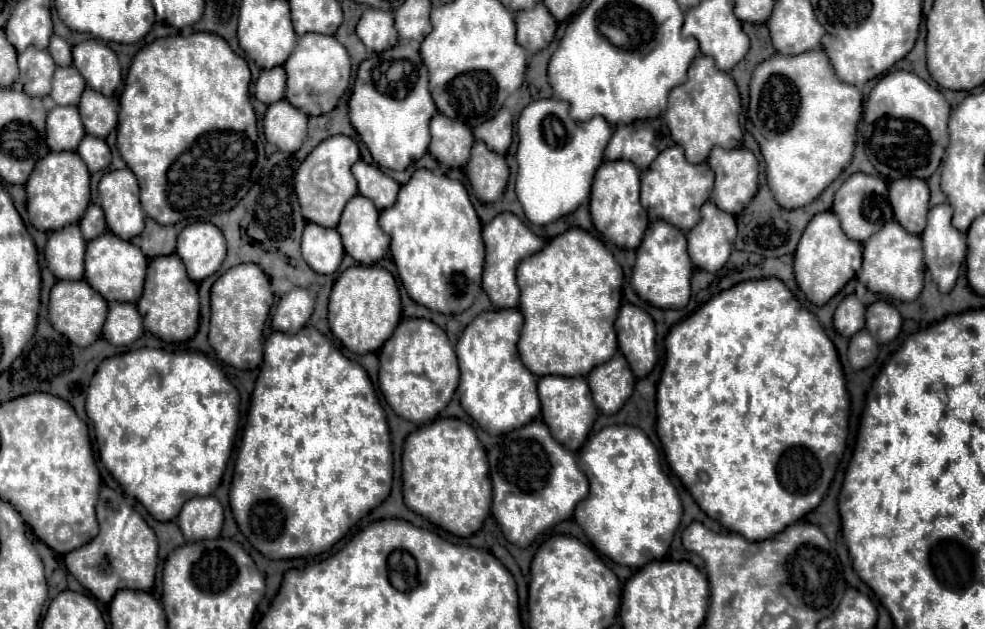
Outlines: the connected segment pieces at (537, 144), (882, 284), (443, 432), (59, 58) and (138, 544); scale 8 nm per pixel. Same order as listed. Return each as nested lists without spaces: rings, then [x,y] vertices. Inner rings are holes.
[[[543,98],[527,104],[517,122],[517,180],[515,192],[531,224],[551,224],[577,210],[591,192],[597,166],[611,138],[611,124],[601,116],[577,122],[569,116],[569,104],[557,98]]]
[[[899,222],[885,224],[869,242],[865,242],[863,250],[863,268],[859,274],[859,280],[865,280],[865,286],[875,294],[885,294],[895,300],[911,302],[919,296],[923,288],[923,246],[921,238],[915,234],[909,234]]]
[[[439,418],[411,432],[403,444],[403,498],[425,520],[447,532],[469,538],[485,522],[491,508],[491,478],[475,428],[459,418]]]
[[[59,36],[51,38],[51,44],[49,44],[47,50],[53,56],[53,60],[57,62],[57,66],[69,66],[73,62],[73,58],[71,58],[71,46],[63,38],[59,38]]]
[[[103,486],[97,504],[99,534],[93,542],[69,552],[65,556],[67,570],[101,602],[111,602],[113,594],[123,588],[149,592],[155,584],[157,570],[157,536],[149,524],[125,504],[123,494]]]

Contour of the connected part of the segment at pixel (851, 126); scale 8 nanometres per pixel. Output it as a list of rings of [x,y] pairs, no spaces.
[[[821,48],[797,56],[771,56],[755,66],[749,88],[749,118],[753,122],[751,134],[761,148],[767,166],[767,184],[773,198],[787,210],[811,204],[843,172],[843,168],[849,166],[853,158],[857,122],[863,112],[861,92],[837,78],[827,54]]]

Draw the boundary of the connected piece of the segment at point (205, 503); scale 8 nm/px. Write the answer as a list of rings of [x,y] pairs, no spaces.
[[[215,496],[191,498],[185,502],[177,522],[187,542],[219,538],[223,528],[223,506]]]

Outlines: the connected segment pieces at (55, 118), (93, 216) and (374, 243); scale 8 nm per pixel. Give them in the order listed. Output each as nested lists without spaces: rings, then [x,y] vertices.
[[[55,106],[47,114],[47,144],[51,150],[77,150],[83,136],[85,128],[75,106]]]
[[[91,204],[89,210],[85,212],[85,216],[81,218],[79,222],[81,226],[81,232],[83,232],[83,238],[89,242],[97,236],[101,236],[105,230],[107,230],[107,224],[105,224],[105,214],[101,210],[101,206],[97,204]]]
[[[357,194],[347,202],[337,226],[345,252],[361,264],[375,264],[389,252],[391,238],[379,228],[377,218],[373,202]]]

